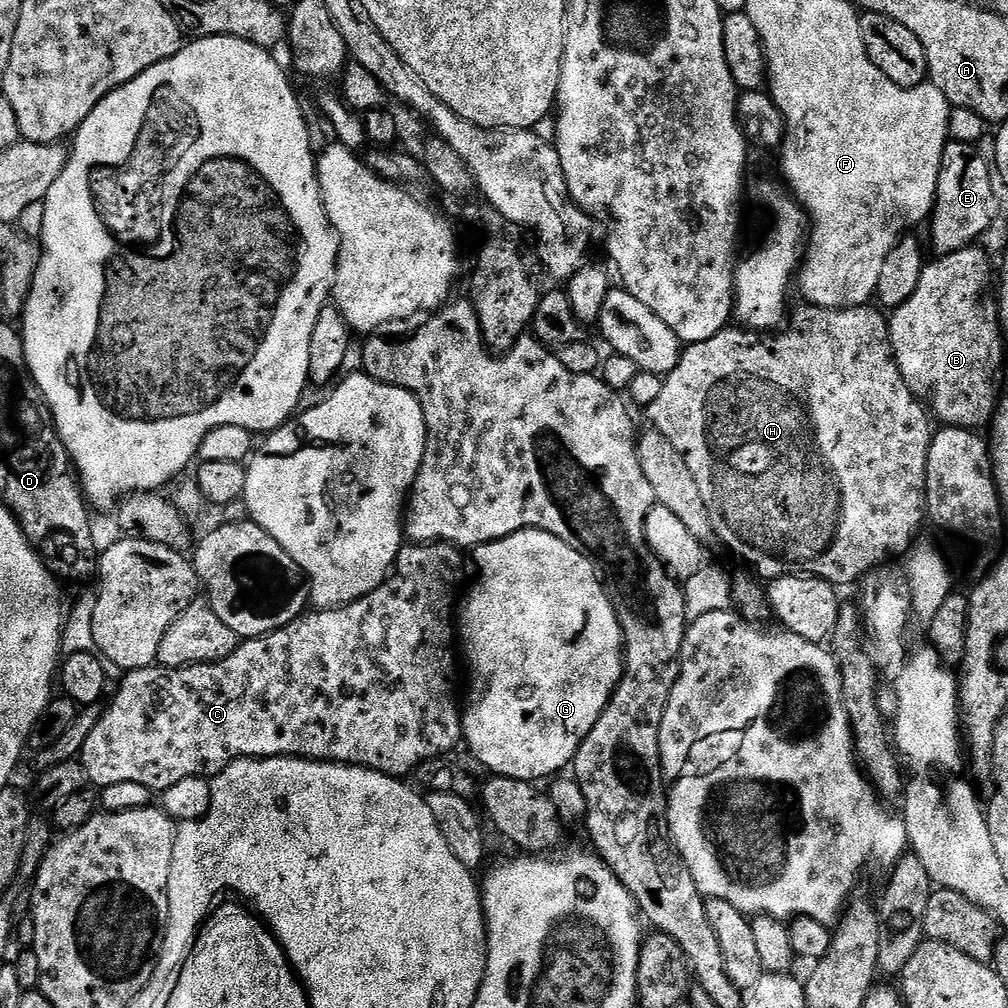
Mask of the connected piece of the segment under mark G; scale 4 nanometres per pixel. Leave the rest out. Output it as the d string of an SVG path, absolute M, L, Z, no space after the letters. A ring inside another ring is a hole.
M524 528L521 532L515 532L510 534L506 538L501 540L495 540L489 544L480 544L474 550L474 556L476 556L476 581L472 584L472 589L468 592L468 597L463 600L458 608L458 644L462 649L464 647L464 656L462 652L462 660L468 663L468 672L472 675L472 685L468 688L468 708L463 709L462 719L464 721L464 735L462 737L463 743L468 744L470 751L476 755L476 760L484 768L489 768L489 773L495 774L497 776L505 776L506 778L514 778L515 780L527 780L529 782L540 782L543 776L555 777L557 774L555 772L560 772L564 767L571 765L576 759L578 750L582 746L582 742L586 738L586 734L590 734L590 730L594 730L594 722L598 722L598 718L602 714L602 710L606 710L606 706L610 702L610 698L614 694L614 690L620 685L620 679L624 677L624 635L622 634L622 626L618 622L618 614L614 610L612 605L612 599L608 597L608 592L604 588L604 581L598 575L598 569L589 560L587 556L584 556L578 550L574 550L574 546L566 546L566 542L562 542L562 538L558 538L554 534L542 531L541 528Z

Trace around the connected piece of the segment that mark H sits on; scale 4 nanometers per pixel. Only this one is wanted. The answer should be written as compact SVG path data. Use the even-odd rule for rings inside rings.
M863 304L862 306L854 306L853 308L834 308L831 310L816 308L815 310L808 310L812 312L798 317L796 325L793 328L785 327L783 330L773 331L769 335L772 336L769 340L756 340L757 333L752 330L741 330L736 326L726 327L718 334L714 334L714 338L706 338L706 342L687 345L681 351L678 366L674 366L674 370L664 377L662 394L646 409L646 416L652 419L651 427L655 431L666 434L666 438L670 438L674 450L678 450L678 454L682 454L686 466L690 466L690 474L694 474L694 482L698 485L698 491L702 493L702 502L706 502L706 514L710 514L710 522L712 523L715 539L717 541L720 539L734 555L741 556L750 567L756 568L757 574L755 573L755 575L757 577L764 576L763 578L767 578L768 580L776 580L780 576L817 576L837 586L852 584L859 576L866 575L871 568L878 567L887 556L892 556L895 552L901 552L901 554L907 553L914 543L914 537L912 535L919 530L920 523L925 523L926 462L930 454L930 442L934 435L934 427L932 428L933 421L930 419L929 409L913 396L910 389L906 386L902 374L898 370L898 362L894 358L892 347L890 346L888 316L879 307L876 307L877 309L872 307L868 304Z

